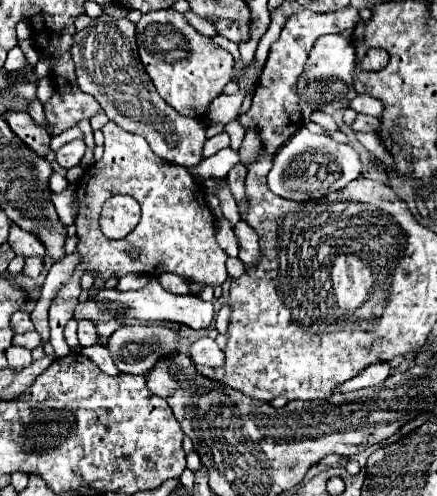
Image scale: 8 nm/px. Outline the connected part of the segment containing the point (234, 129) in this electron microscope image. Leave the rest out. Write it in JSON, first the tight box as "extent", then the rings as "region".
{"extent":[224,120,244,152],"region":[[[232,120],[232,122],[228,122],[228,124],[226,124],[226,128],[224,128],[224,130],[232,136],[232,144],[230,144],[230,148],[232,148],[234,152],[238,152],[240,144],[242,144],[242,138],[244,138],[244,128],[242,128],[236,120]]]}

